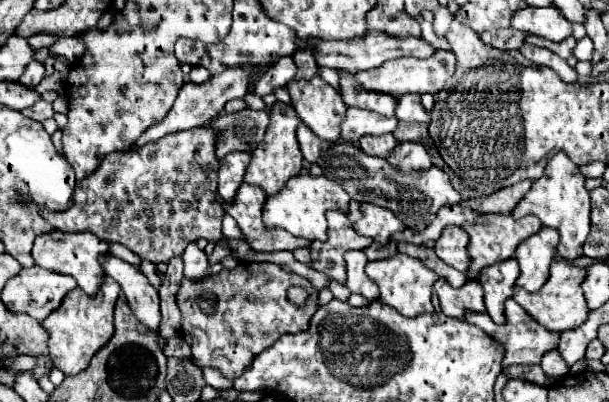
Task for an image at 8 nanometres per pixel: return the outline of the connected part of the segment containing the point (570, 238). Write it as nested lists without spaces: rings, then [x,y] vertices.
[[[556,153],[548,161],[544,175],[532,183],[528,195],[524,195],[524,199],[516,205],[516,211],[512,211],[512,217],[516,219],[524,215],[536,215],[544,225],[560,231],[558,257],[576,259],[582,255],[582,245],[590,233],[590,191],[586,189],[586,177],[580,167],[570,161],[570,157]]]

